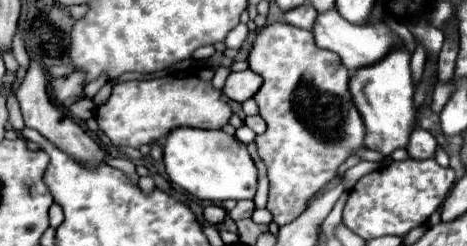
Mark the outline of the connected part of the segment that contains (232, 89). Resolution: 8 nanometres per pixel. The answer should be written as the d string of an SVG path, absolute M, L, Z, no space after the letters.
M245 70L245 72L231 72L227 82L225 82L225 88L223 88L223 94L233 100L233 98L239 98L235 102L245 102L249 98L255 96L255 92L261 88L263 80L253 72L253 70Z

